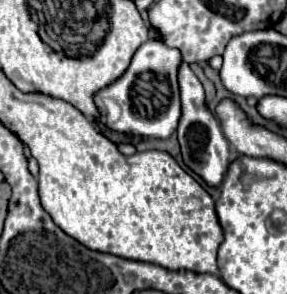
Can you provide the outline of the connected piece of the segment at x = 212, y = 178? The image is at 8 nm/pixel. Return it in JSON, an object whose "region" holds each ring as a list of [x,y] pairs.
{"region":[[[182,61],[178,69],[178,85],[180,85],[180,99],[182,99],[182,117],[178,125],[178,141],[182,147],[182,159],[208,185],[220,185],[230,163],[230,143],[226,143],[220,123],[206,109],[202,83],[192,73],[186,61]]]}

